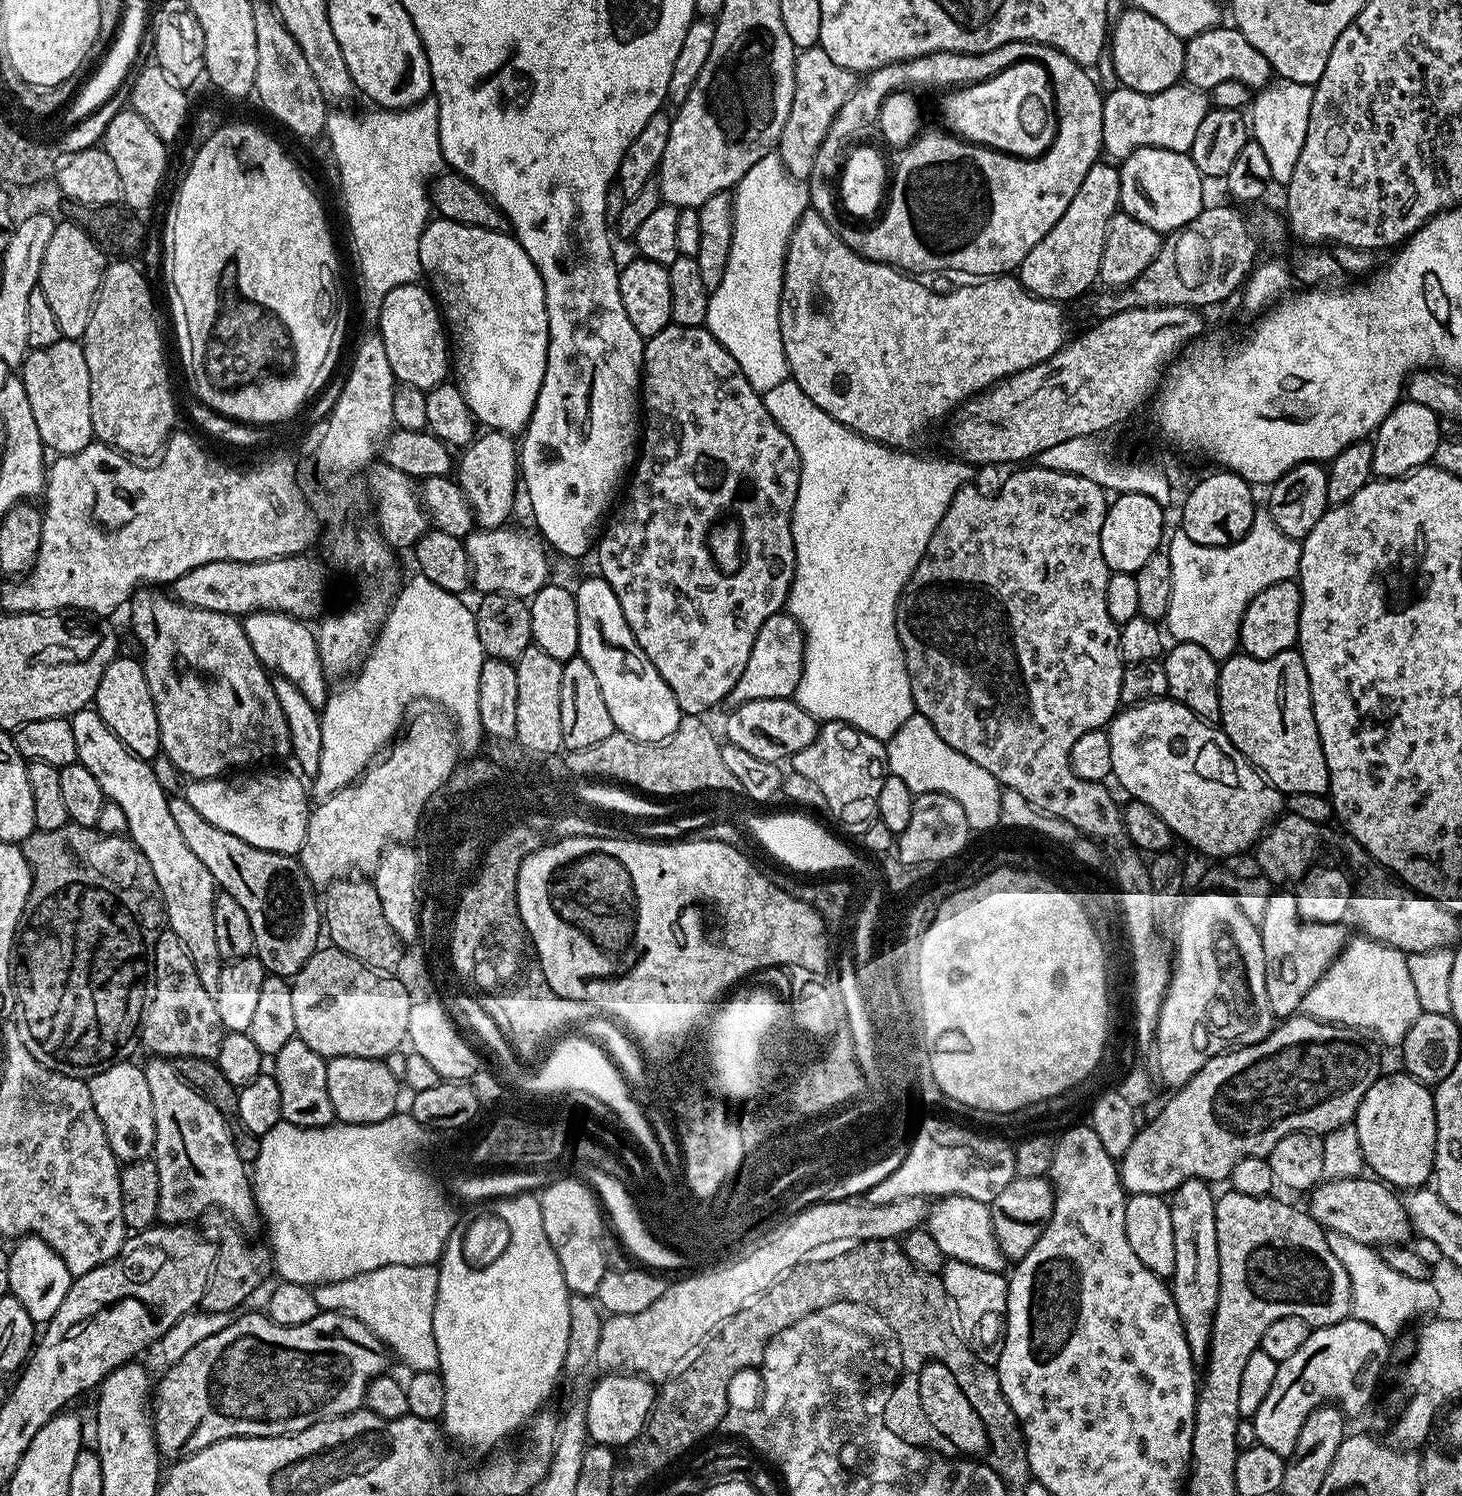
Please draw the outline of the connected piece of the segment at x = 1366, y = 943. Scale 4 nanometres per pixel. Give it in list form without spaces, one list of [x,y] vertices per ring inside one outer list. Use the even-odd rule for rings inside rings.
[[[1356,934],[1353,940],[1351,937],[1345,943],[1344,949],[1322,978],[1310,986],[1306,998],[1302,998],[1300,1003],[1300,1012],[1327,1024],[1341,1024],[1343,1028],[1363,1030],[1373,1037],[1376,1035],[1375,1039],[1381,1045],[1403,1044],[1410,1026],[1414,1026],[1421,1013],[1406,953],[1389,944],[1369,940],[1363,934]]]

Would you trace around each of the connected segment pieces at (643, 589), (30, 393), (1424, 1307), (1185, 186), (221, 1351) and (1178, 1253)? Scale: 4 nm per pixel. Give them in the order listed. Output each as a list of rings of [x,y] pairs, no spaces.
[[[670,323],[658,334],[647,337],[642,369],[642,447],[626,484],[628,497],[624,501],[621,499],[620,509],[618,504],[611,513],[599,537],[594,557],[600,563],[599,575],[603,576],[610,590],[614,590],[618,606],[622,606],[622,614],[638,646],[644,651],[654,670],[662,674],[662,682],[670,686],[683,715],[703,717],[708,714],[704,712],[710,711],[715,704],[723,705],[727,701],[742,670],[746,670],[746,662],[750,662],[750,650],[754,650],[754,638],[758,638],[762,622],[766,622],[766,618],[781,611],[788,603],[788,591],[796,569],[792,511],[798,498],[799,481],[800,455],[794,442],[790,442],[790,438],[786,438],[774,418],[770,418],[763,395],[752,389],[746,374],[742,374],[742,366],[734,362],[734,354],[730,354],[730,350],[726,350],[726,346],[722,346],[722,342],[714,338],[711,330],[704,326],[691,328]]]
[[[61,338],[58,342],[54,342],[54,346],[46,346],[45,348],[31,349],[24,357],[22,365],[22,379],[24,389],[26,390],[26,398],[30,398],[30,414],[34,414],[34,426],[38,426],[38,434],[43,442],[45,449],[49,453],[59,454],[61,456],[69,456],[78,450],[82,450],[87,444],[93,443],[92,419],[90,418],[90,370],[86,370],[86,354],[84,353],[84,345],[80,340],[66,340]]]
[[[1328,1232],[1330,1254],[1342,1262],[1352,1287],[1352,1311],[1355,1319],[1364,1320],[1374,1330],[1382,1330],[1382,1334],[1395,1338],[1403,1330],[1404,1324],[1411,1322],[1415,1316],[1423,1312],[1430,1313],[1439,1306],[1439,1294],[1432,1280],[1415,1280],[1406,1278],[1406,1274],[1398,1274],[1398,1270],[1390,1270],[1386,1266],[1383,1255],[1373,1245],[1354,1242],[1354,1238],[1346,1238],[1346,1234]]]
[[[1139,148],[1124,159],[1119,169],[1119,207],[1158,233],[1167,234],[1186,226],[1186,222],[1194,219],[1206,206],[1206,180],[1198,166],[1194,166],[1189,153],[1165,148]]]
[[[263,1311],[248,1312],[245,1316],[237,1315],[218,1334],[210,1334],[206,1342],[198,1342],[194,1350],[182,1354],[177,1364],[171,1365],[161,1380],[154,1388],[154,1399],[151,1401],[152,1429],[156,1432],[156,1446],[165,1461],[175,1462],[183,1457],[192,1456],[198,1450],[208,1448],[214,1442],[222,1442],[226,1438],[238,1438],[239,1436],[289,1436],[295,1432],[306,1430],[323,1420],[329,1420],[335,1416],[345,1416],[351,1412],[359,1412],[365,1407],[368,1387],[378,1376],[383,1376],[389,1371],[388,1360],[390,1353],[388,1347],[375,1336],[358,1318],[348,1316],[344,1312],[322,1312],[320,1311],[310,1322],[302,1322],[302,1326],[282,1326],[268,1319]]]
[[[1187,1180],[1170,1194],[1170,1217],[1174,1230],[1174,1270],[1170,1287],[1186,1342],[1197,1362],[1208,1359],[1215,1314],[1218,1310],[1220,1271],[1218,1270],[1218,1226],[1216,1225],[1216,1196],[1207,1180]]]

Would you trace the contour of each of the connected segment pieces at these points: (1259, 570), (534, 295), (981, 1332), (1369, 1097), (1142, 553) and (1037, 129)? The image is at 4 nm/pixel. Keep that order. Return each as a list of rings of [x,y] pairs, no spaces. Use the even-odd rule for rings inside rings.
[[[1266,510],[1254,514],[1254,522],[1242,539],[1221,548],[1202,546],[1186,538],[1182,530],[1176,530],[1171,536],[1172,533],[1167,537],[1166,551],[1174,586],[1170,590],[1166,627],[1177,642],[1202,646],[1206,654],[1223,662],[1237,651],[1246,606],[1266,586],[1297,579],[1301,541],[1282,534]]]
[[[443,218],[424,225],[416,255],[419,271],[428,275],[427,283],[438,301],[447,331],[451,333],[454,372],[464,376],[462,391],[469,410],[485,429],[523,433],[536,405],[548,361],[548,315],[542,278],[534,262],[526,250],[522,250],[515,235],[462,226]]]
[[[948,1260],[942,1273],[944,1289],[948,1291],[958,1331],[968,1342],[972,1353],[982,1362],[995,1366],[1004,1345],[1004,1329],[1008,1314],[1008,1282],[999,1272],[982,1270],[966,1262]]]
[[[1384,1074],[1372,1083],[1358,1106],[1354,1123],[1358,1130],[1358,1142],[1362,1142],[1365,1165],[1373,1168],[1376,1171],[1373,1173],[1393,1189],[1411,1190],[1425,1187],[1434,1176],[1432,1159],[1436,1153],[1436,1101],[1429,1085],[1410,1075],[1399,1075]]]
[[[1139,492],[1119,494],[1109,503],[1108,513],[1102,522],[1102,558],[1106,558],[1109,573],[1135,574],[1150,554],[1161,551],[1166,536],[1164,516],[1165,509],[1160,508],[1154,497]]]
[[[1020,60],[988,80],[945,92],[948,93],[940,100],[940,116],[948,127],[945,129],[965,141],[995,148],[997,152],[1007,152],[1017,158],[1035,158],[1043,156],[1056,140],[1058,101],[1052,90],[1052,78],[1048,75],[1048,69],[1039,60]]]

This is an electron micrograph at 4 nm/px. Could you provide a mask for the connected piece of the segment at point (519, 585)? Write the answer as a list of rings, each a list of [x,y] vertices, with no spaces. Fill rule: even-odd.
[[[512,527],[480,528],[463,537],[464,549],[472,559],[471,587],[477,588],[480,594],[506,594],[516,596],[519,600],[528,600],[549,583],[549,553],[539,535],[531,536],[520,528]]]

